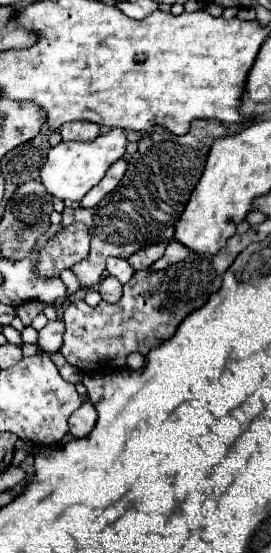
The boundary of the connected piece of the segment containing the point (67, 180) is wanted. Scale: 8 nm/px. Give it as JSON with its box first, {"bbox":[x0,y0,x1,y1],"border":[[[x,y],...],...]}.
{"bbox":[41,128,127,200],"border":[[[113,128],[107,134],[99,134],[99,138],[89,142],[59,142],[47,154],[47,164],[41,170],[41,182],[49,194],[61,200],[81,200],[97,182],[105,176],[109,166],[123,158],[127,148],[127,132]]]}

